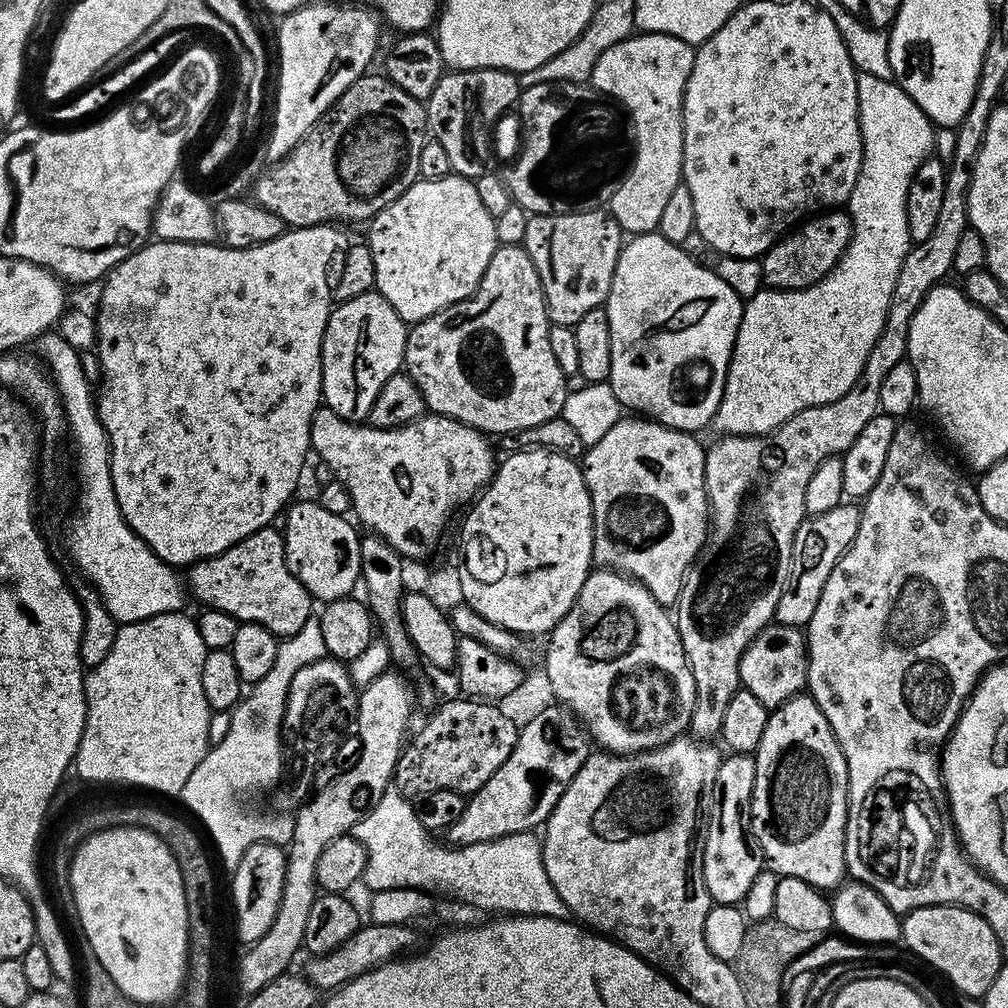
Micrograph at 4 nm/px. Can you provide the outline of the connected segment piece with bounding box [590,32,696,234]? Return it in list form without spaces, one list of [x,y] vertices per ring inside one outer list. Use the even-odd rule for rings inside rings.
[[[650,32],[647,34],[633,34],[628,39],[618,42],[617,45],[612,45],[600,58],[598,58],[597,65],[594,66],[591,83],[598,89],[599,92],[606,92],[621,100],[624,107],[628,109],[629,113],[637,114],[640,112],[639,123],[642,125],[636,130],[636,160],[632,164],[632,168],[626,174],[626,178],[618,186],[618,190],[614,194],[610,205],[610,214],[618,222],[618,226],[628,234],[643,234],[645,232],[657,231],[662,222],[662,210],[666,207],[666,201],[670,199],[670,194],[682,182],[684,175],[684,87],[690,78],[690,70],[694,66],[694,58],[696,57],[696,48],[691,44],[682,42],[673,36],[666,34],[658,34],[657,32]]]

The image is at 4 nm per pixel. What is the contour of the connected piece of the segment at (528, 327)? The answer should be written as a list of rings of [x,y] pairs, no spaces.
[[[502,244],[497,247],[496,253],[490,258],[490,266],[486,266],[486,274],[478,282],[474,294],[470,294],[462,302],[446,306],[438,314],[434,314],[425,320],[419,320],[408,332],[406,354],[404,362],[408,376],[414,379],[418,390],[422,392],[425,407],[433,414],[450,417],[452,420],[462,421],[463,424],[470,425],[488,436],[494,434],[513,435],[522,429],[533,428],[542,422],[549,421],[563,413],[565,398],[568,396],[567,377],[559,369],[558,362],[555,361],[554,353],[551,352],[548,329],[550,321],[548,319],[548,304],[544,301],[544,291],[542,282],[538,278],[538,270],[530,258],[528,251],[523,244]]]

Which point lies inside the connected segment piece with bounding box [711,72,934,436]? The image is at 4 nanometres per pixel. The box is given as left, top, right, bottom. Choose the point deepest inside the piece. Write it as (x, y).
(797, 349)

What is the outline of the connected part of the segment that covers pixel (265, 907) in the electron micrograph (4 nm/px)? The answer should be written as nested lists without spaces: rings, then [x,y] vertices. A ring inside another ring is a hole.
[[[251,844],[232,871],[232,904],[236,907],[236,936],[244,946],[257,944],[270,930],[282,902],[282,882],[286,878],[285,849],[278,844]]]

